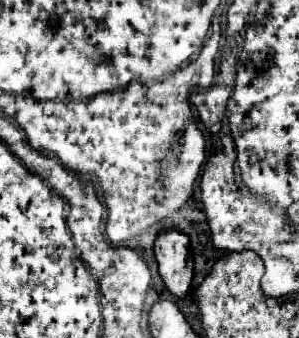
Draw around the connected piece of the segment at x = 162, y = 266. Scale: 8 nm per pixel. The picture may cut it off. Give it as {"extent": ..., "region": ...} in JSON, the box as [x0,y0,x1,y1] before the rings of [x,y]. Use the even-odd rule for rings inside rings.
{"extent":[153,228,193,298],"region":[[[167,228],[157,236],[153,252],[165,286],[175,296],[183,298],[193,278],[193,256],[189,238],[177,228]]]}

